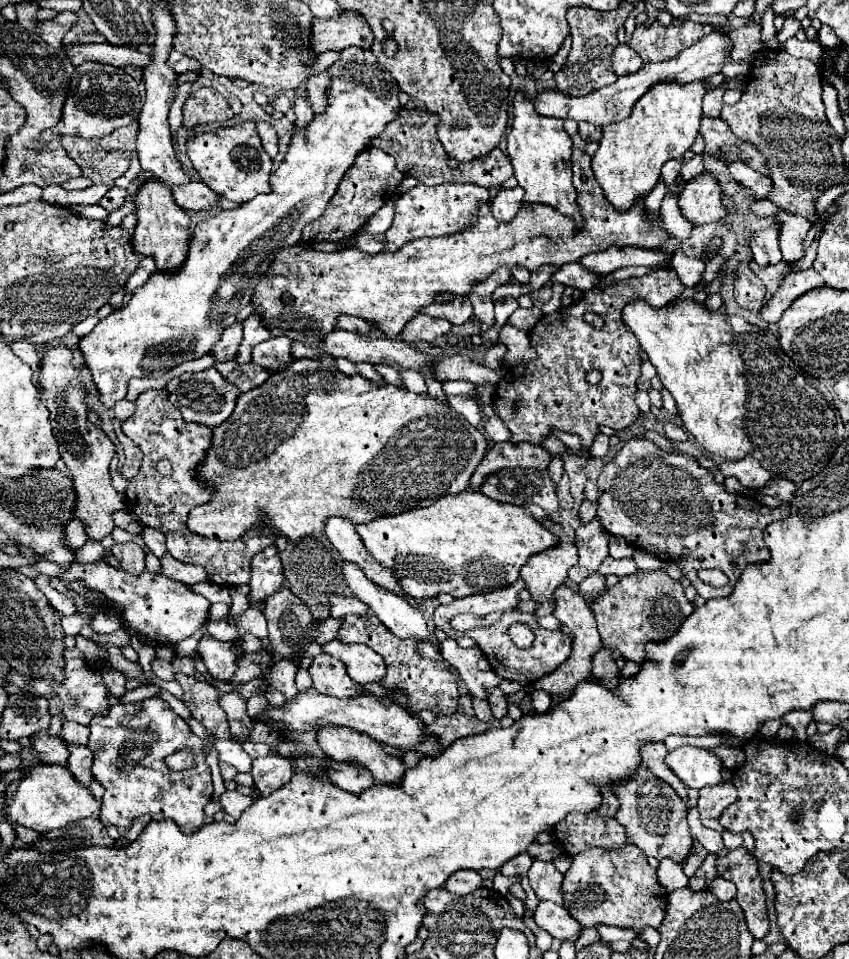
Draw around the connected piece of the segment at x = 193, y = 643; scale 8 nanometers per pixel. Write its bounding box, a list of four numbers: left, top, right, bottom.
[175,620,209,657]

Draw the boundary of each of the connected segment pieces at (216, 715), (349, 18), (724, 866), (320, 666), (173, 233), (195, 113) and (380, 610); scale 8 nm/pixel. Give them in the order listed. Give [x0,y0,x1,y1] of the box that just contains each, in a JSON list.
[[176,674,230,738],[312,10,372,54],[718,848,770,940],[308,654,368,698],[134,178,188,270],[184,88,234,126],[342,562,430,640]]

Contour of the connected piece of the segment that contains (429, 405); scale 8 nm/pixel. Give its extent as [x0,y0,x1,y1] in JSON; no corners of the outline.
[188,358,488,540]

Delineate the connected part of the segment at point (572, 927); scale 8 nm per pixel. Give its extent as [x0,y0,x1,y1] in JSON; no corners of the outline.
[534,900,580,940]

